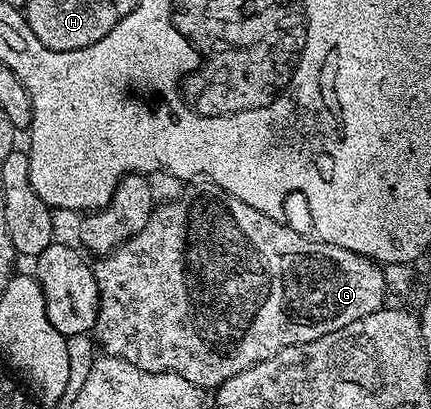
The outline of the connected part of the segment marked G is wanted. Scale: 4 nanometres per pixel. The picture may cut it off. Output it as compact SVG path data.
M204 178L190 183L176 198L169 198L166 204L158 203L139 234L120 244L115 251L100 257L97 264L92 265L93 277L97 283L97 321L92 330L96 347L106 356L123 358L131 362L131 366L139 366L139 370L174 372L187 378L187 382L196 388L216 390L223 382L227 382L227 378L279 354L279 350L287 350L287 346L315 342L315 338L323 338L323 334L331 334L331 330L339 330L359 318L367 318L367 314L375 314L383 307L387 293L382 265L334 244L330 248L321 248L321 256L317 256L313 238L300 236L295 229L288 228L281 222L278 217L255 210L255 206L247 206L247 202L239 202L235 194L227 194L227 190Z

